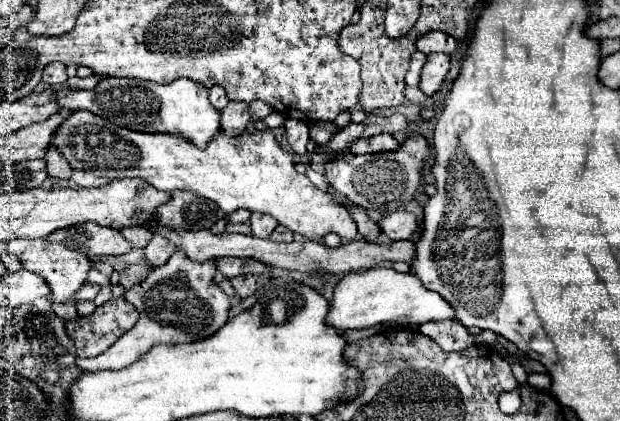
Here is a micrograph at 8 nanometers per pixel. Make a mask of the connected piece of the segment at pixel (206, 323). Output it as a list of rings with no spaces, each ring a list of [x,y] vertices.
[[[177,249],[167,263],[153,269],[141,283],[133,285],[125,293],[125,299],[139,313],[139,321],[135,323],[135,327],[129,329],[121,339],[117,339],[105,353],[91,359],[77,359],[77,365],[85,371],[119,371],[129,367],[133,361],[141,359],[153,345],[181,345],[181,343],[195,343],[199,339],[207,339],[227,323],[227,313],[229,313],[229,297],[219,289],[219,285],[215,285],[213,281],[215,273],[217,273],[215,259],[209,259],[205,263],[193,263],[189,261],[189,257],[185,257],[185,253],[181,253],[181,249]]]

